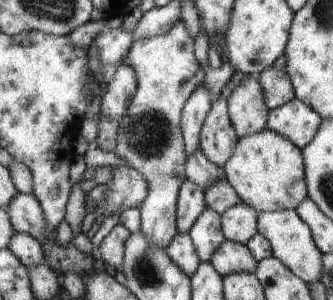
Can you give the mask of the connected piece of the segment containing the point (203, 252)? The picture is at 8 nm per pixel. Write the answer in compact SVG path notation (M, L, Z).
M205 207L203 214L193 223L193 228L189 231L189 238L195 246L195 252L201 262L210 262L215 250L221 246L225 240L221 228L221 215L215 210Z

